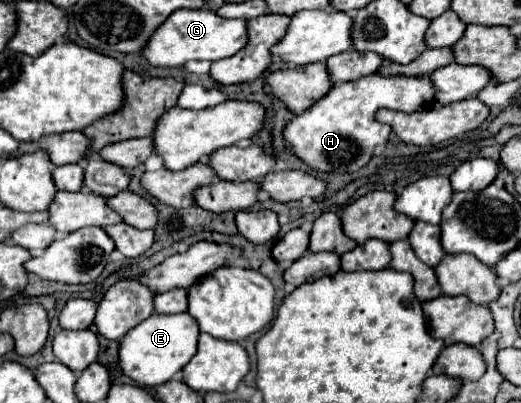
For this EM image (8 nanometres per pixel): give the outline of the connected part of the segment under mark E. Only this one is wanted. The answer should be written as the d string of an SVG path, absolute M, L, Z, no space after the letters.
M188 312L182 314L152 314L148 320L132 328L120 342L120 366L126 376L130 376L138 386L158 386L168 380L172 380L186 364L188 360L196 354L196 344L198 344L198 334L200 328L196 328L196 320L188 316Z

